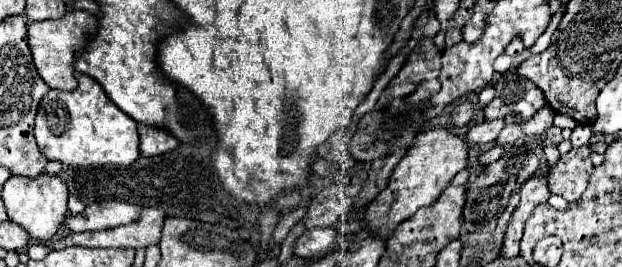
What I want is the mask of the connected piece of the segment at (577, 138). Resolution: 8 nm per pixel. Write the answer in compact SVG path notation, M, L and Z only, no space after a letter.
M577 124L571 132L571 144L573 146L585 146L589 142L589 138L593 136L593 130L589 128L589 124Z

